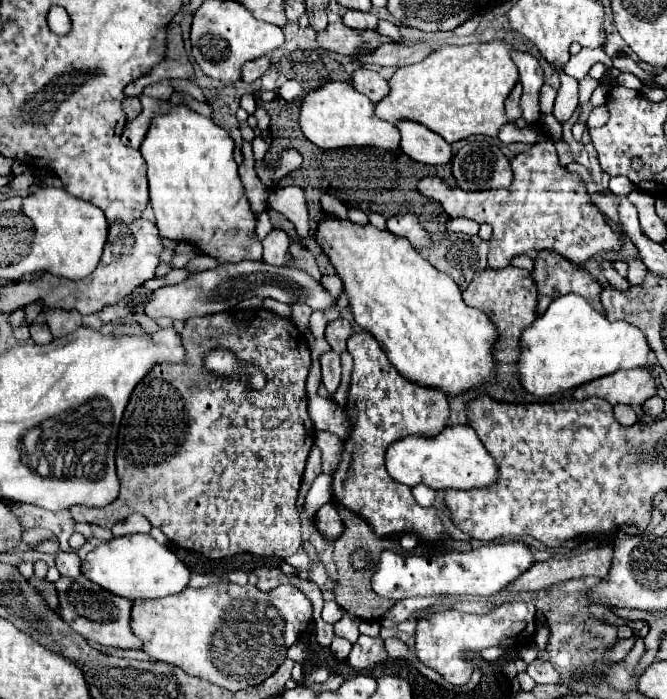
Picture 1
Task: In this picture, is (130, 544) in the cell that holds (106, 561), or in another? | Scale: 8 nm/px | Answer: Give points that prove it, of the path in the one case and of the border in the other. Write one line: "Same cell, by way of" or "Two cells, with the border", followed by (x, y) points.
Same cell, by way of (118, 555)

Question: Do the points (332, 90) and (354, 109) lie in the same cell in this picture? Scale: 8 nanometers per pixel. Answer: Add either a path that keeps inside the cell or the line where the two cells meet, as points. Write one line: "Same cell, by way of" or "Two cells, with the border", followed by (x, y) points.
Same cell, by way of (343, 100)

